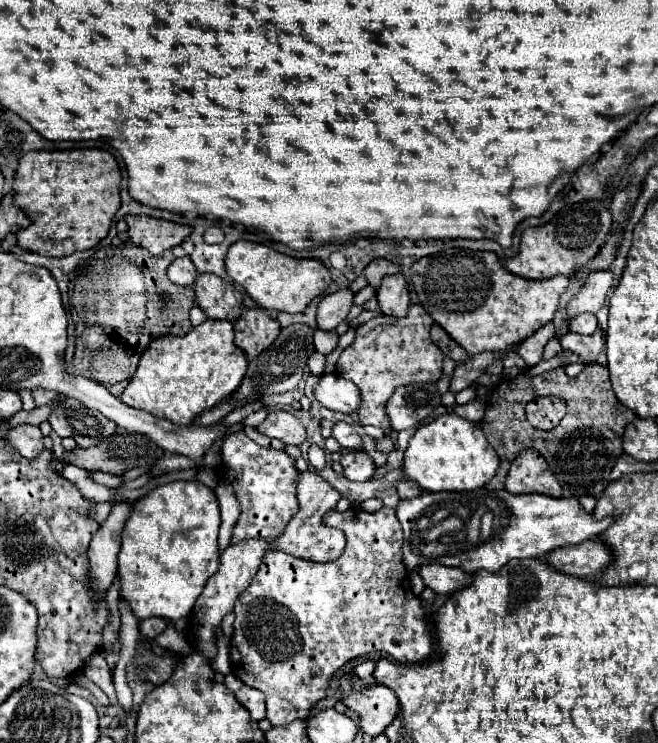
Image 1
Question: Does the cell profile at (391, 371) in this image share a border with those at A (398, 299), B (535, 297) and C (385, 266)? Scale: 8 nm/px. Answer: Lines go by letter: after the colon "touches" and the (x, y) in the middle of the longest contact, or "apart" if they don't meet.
A: touches (396, 316)
B: touches (427, 312)
C: apart

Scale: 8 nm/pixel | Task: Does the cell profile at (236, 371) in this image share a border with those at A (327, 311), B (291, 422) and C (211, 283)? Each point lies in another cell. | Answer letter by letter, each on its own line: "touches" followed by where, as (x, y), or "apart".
A: apart
B: apart
C: touches (220, 319)

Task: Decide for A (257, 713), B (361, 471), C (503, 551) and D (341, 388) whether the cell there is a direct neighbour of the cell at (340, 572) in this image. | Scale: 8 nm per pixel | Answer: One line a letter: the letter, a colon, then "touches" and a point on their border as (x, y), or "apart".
A: touches (253, 688)
B: apart
C: touches (402, 541)
D: apart

